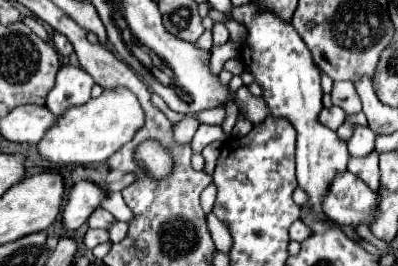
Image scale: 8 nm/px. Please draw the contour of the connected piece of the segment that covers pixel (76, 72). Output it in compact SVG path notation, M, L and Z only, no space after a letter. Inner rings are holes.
M63 65L57 73L55 87L47 95L47 109L51 109L55 115L61 115L67 111L67 107L83 105L91 99L91 87L93 87L91 75L87 75L81 67Z

